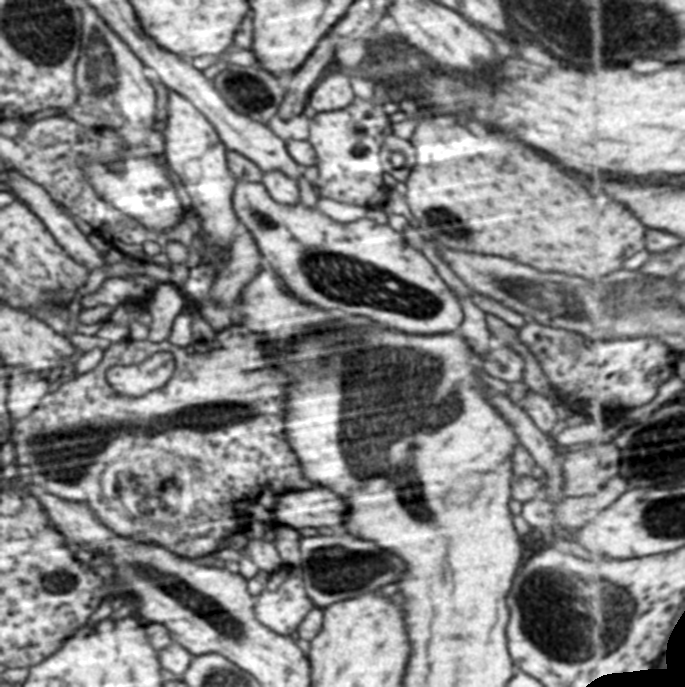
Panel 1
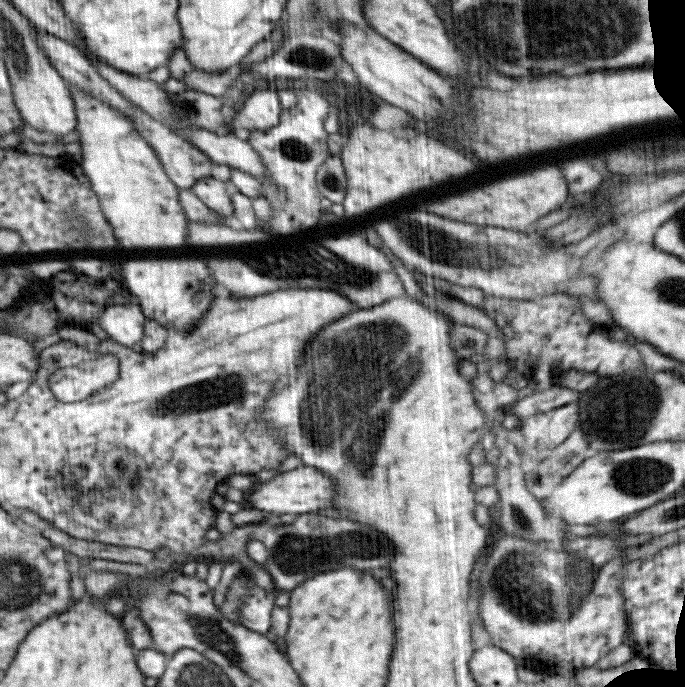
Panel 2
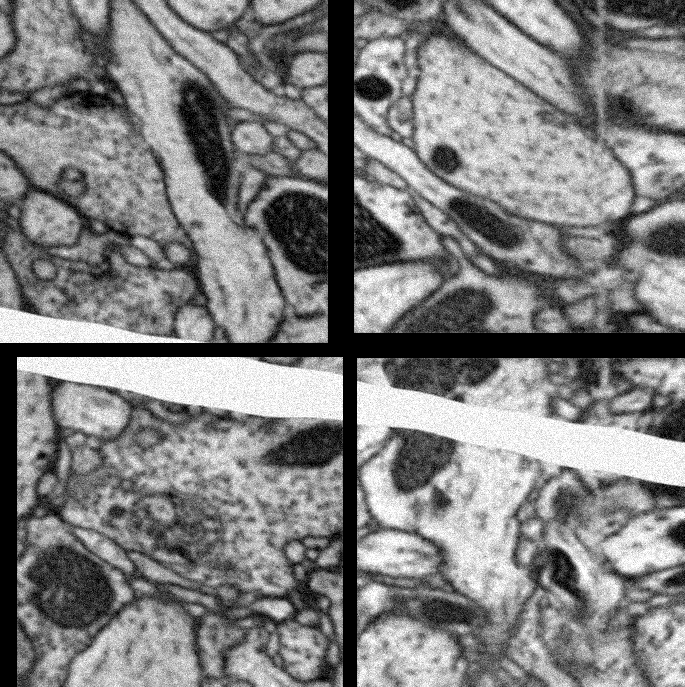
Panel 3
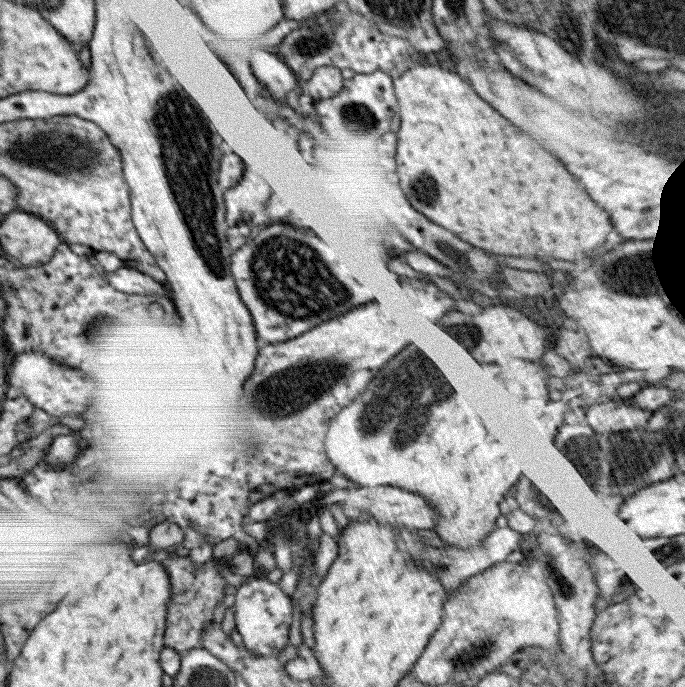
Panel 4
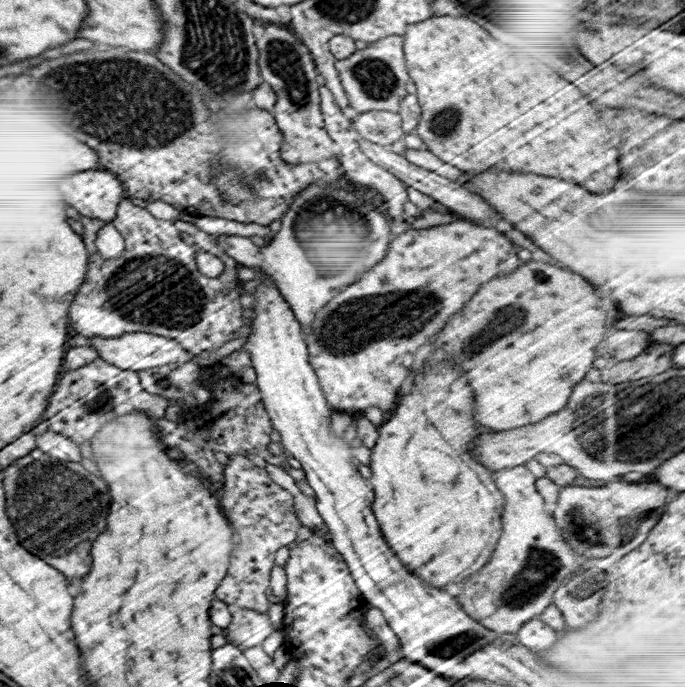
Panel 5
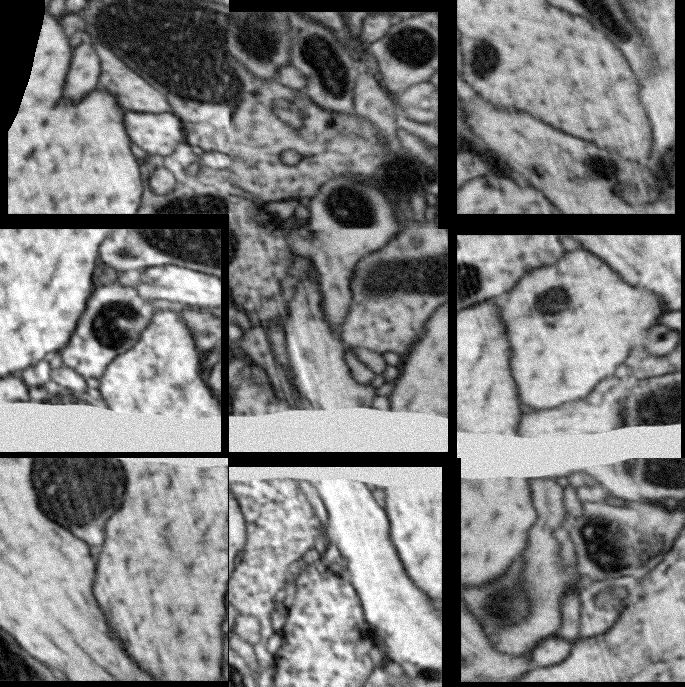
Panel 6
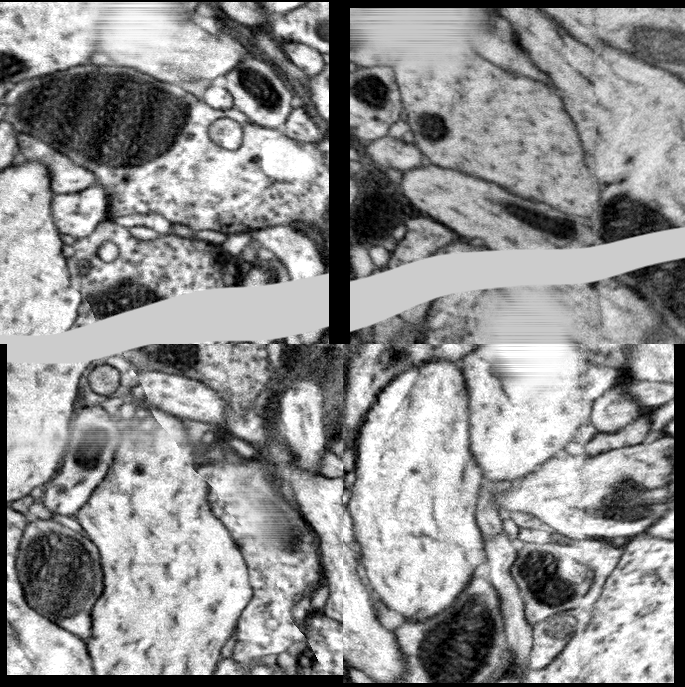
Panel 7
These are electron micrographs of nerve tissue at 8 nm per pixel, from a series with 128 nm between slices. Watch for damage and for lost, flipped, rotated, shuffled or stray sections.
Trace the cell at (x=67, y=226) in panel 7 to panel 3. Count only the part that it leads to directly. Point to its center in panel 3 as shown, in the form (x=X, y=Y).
(x=46, y=222)

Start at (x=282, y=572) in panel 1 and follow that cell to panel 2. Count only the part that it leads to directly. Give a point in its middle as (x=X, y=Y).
(x=255, y=612)

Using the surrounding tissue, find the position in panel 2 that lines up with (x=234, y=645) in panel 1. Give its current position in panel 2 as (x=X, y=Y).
(x=201, y=643)

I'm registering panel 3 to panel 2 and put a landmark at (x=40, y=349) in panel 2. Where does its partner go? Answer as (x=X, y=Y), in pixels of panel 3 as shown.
(x=120, y=399)

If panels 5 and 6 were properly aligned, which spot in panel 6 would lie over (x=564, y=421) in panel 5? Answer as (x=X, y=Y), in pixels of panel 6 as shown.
(x=586, y=410)

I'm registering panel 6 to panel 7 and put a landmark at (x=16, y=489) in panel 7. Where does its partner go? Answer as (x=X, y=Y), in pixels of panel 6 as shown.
(x=33, y=352)

